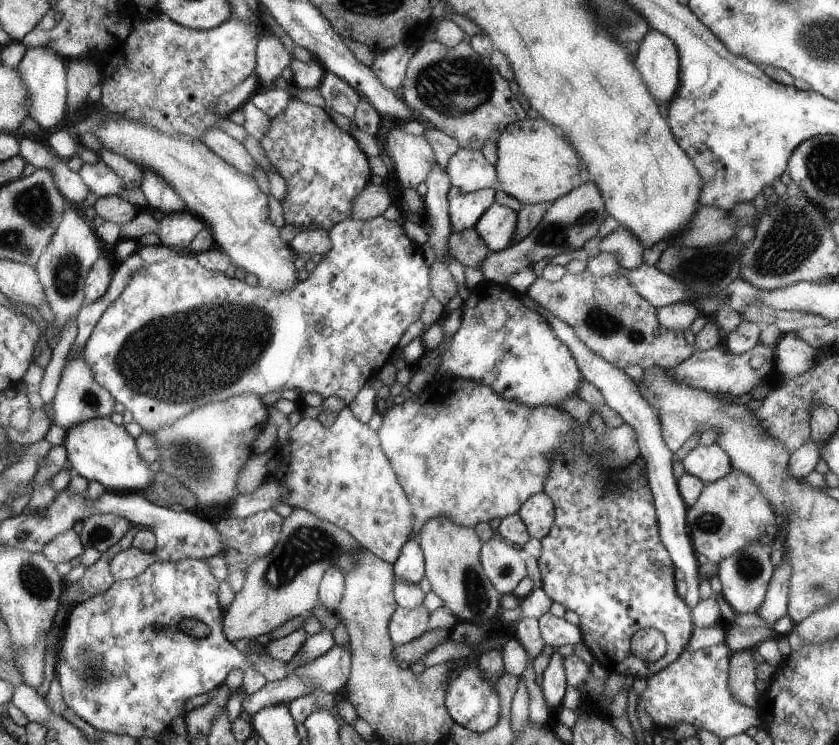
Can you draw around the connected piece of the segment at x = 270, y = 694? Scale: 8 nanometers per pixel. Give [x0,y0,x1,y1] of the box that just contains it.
[241,645,351,716]

